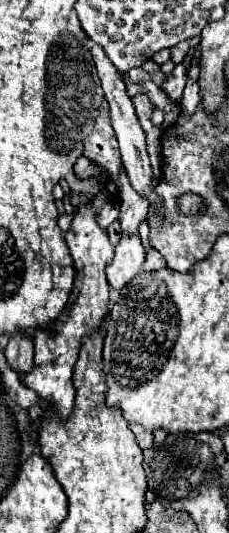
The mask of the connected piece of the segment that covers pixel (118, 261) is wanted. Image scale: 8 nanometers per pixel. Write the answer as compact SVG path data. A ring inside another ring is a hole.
M121 233L121 239L115 247L115 255L111 263L107 265L107 281L113 289L123 289L143 267L145 261L145 249L141 245L139 233L125 235Z

